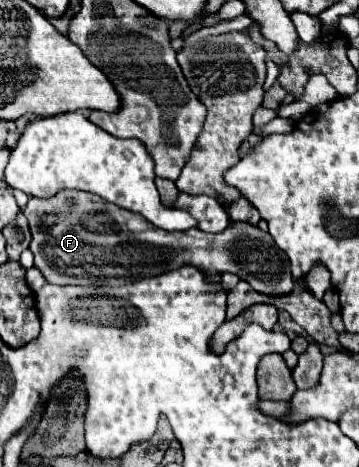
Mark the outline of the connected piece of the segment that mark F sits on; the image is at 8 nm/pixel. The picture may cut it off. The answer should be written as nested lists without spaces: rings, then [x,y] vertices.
[[[68,188],[50,198],[30,198],[22,214],[28,218],[32,232],[34,266],[42,270],[50,284],[124,286],[168,270],[194,266],[202,272],[238,274],[252,290],[262,294],[280,296],[292,292],[288,256],[276,246],[270,232],[254,224],[232,222],[220,234],[208,234],[198,228],[166,232],[140,214],[114,206],[96,194]]]

